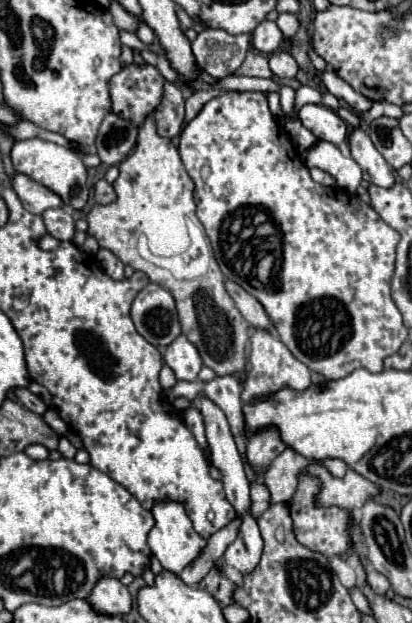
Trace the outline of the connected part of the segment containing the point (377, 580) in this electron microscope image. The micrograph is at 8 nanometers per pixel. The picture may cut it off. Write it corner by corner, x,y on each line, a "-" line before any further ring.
374,568
368,570
368,580
366,580
366,584
368,584
376,594
384,594
384,592
390,588
388,578
382,576
382,574
378,574

